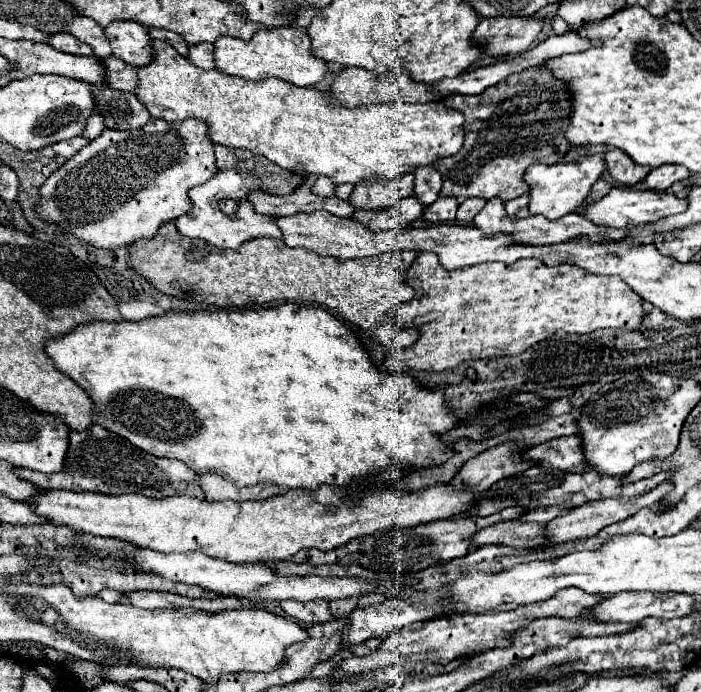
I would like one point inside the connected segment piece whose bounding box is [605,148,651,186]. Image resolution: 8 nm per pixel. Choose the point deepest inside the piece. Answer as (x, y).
(624, 171)

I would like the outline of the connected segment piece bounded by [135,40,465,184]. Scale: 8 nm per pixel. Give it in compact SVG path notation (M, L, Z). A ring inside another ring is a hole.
M153 40L155 60L139 70L137 98L145 102L151 116L165 118L167 122L199 118L209 126L209 138L215 144L229 148L249 148L257 156L265 156L285 170L303 166L305 172L329 176L335 184L357 184L367 178L397 178L417 166L431 166L437 158L453 156L463 146L463 114L447 108L441 100L425 104L387 102L377 106L329 106L329 94L317 88L301 88L281 78L265 78L259 82L217 74L217 70L201 70L181 56L171 44Z

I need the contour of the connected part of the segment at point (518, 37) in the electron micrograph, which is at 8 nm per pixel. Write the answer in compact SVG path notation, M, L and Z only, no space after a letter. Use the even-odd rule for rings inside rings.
M499 16L483 18L473 32L473 40L485 46L485 54L503 56L503 54L521 54L525 52L537 34L543 30L545 18L539 16Z

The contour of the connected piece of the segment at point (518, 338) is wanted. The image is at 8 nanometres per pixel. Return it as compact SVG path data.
M419 252L407 274L409 286L415 290L415 298L399 308L395 326L417 328L421 338L407 350L390 352L384 358L384 365L391 373L412 370L441 372L455 368L467 360L493 360L493 358L515 358L533 344L549 338L557 332L589 334L599 328L639 328L643 322L643 300L631 292L631 288L613 276L589 274L573 264L545 266L541 260L517 260L515 264L487 262L479 266L465 266L461 270L445 270L438 256L433 252Z

